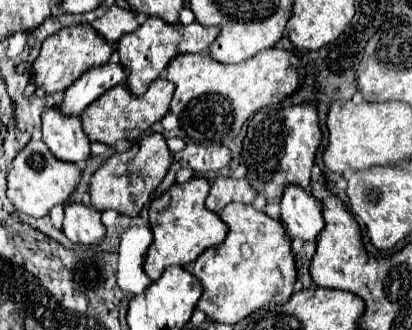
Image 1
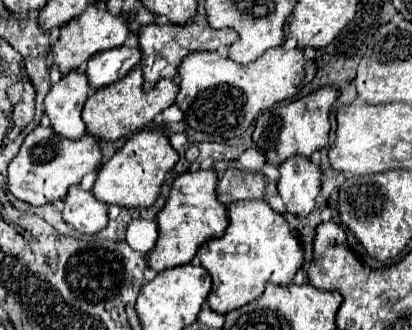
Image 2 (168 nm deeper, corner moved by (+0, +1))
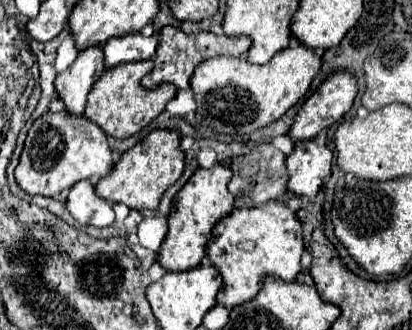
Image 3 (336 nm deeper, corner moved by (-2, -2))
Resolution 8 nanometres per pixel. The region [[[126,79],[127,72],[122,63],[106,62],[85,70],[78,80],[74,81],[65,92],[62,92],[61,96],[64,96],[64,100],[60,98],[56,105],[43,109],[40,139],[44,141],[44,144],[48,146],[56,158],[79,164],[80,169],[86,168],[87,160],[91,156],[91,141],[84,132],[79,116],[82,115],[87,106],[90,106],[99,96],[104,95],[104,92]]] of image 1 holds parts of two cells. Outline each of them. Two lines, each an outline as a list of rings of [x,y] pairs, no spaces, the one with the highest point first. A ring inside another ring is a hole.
[[[106,62],[84,71],[60,98],[60,109],[64,115],[81,116],[82,112],[104,92],[127,79],[127,72],[122,63]]]
[[[61,103],[45,108],[42,111],[40,139],[52,151],[52,154],[70,163],[86,168],[91,156],[91,141],[84,132],[80,118],[75,115],[64,115]]]

